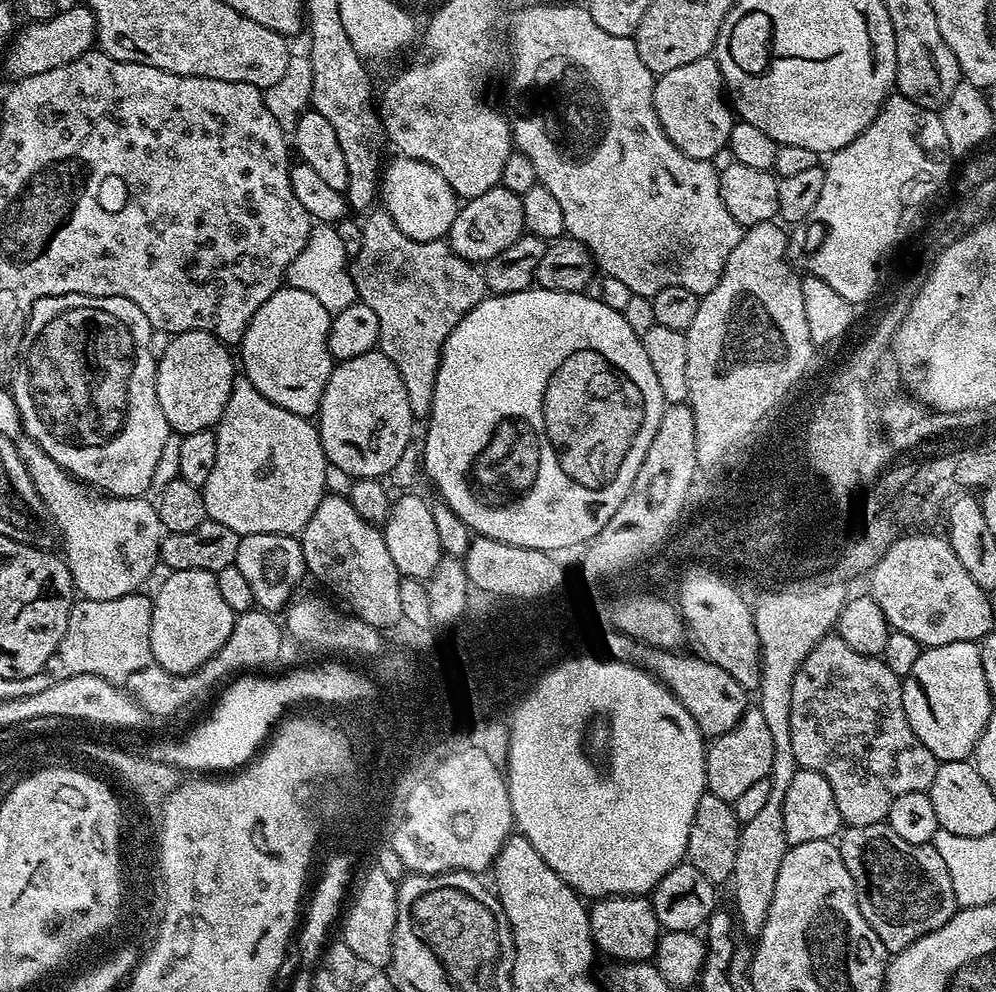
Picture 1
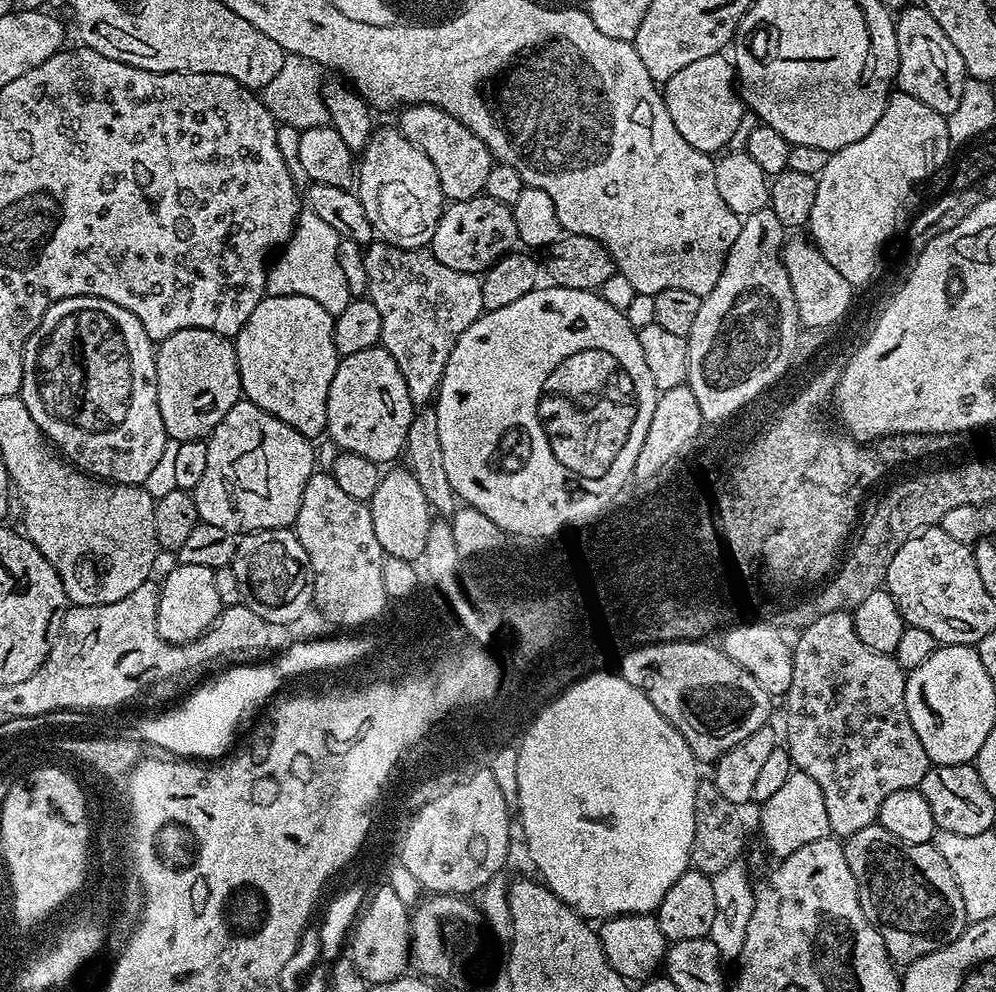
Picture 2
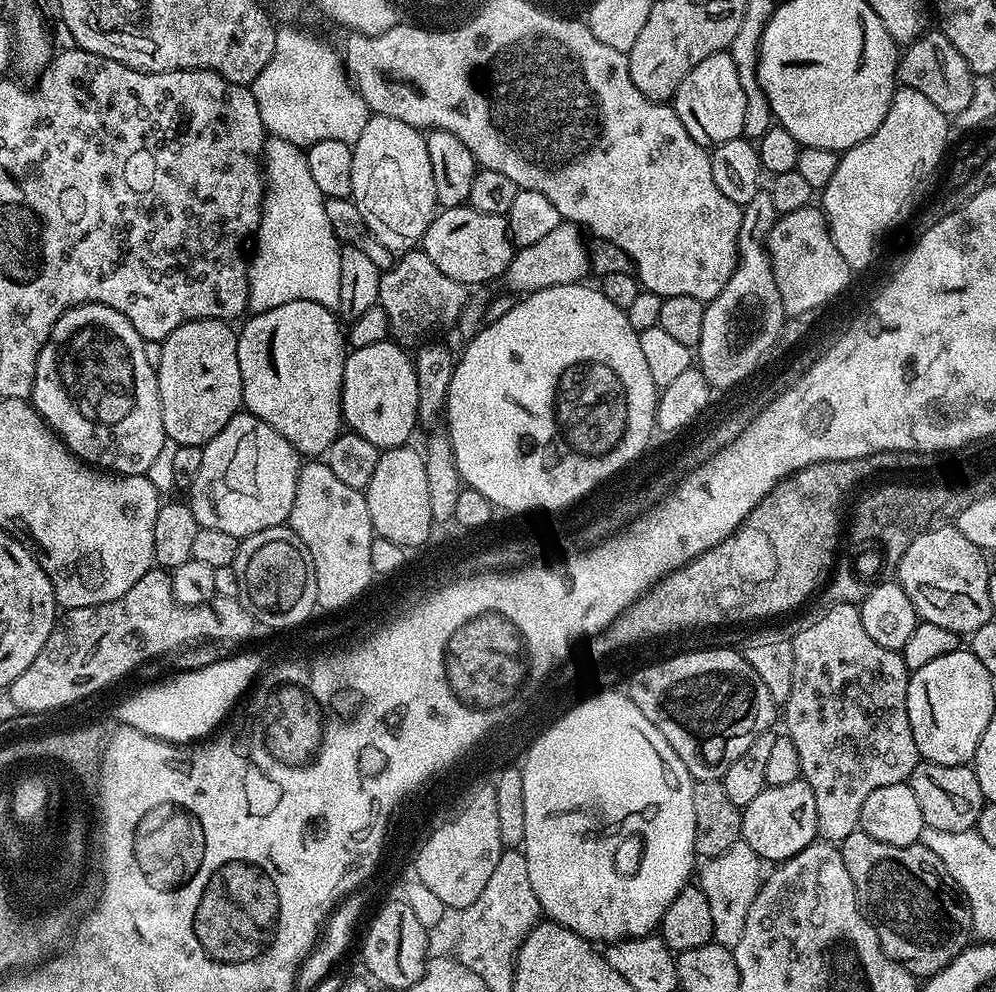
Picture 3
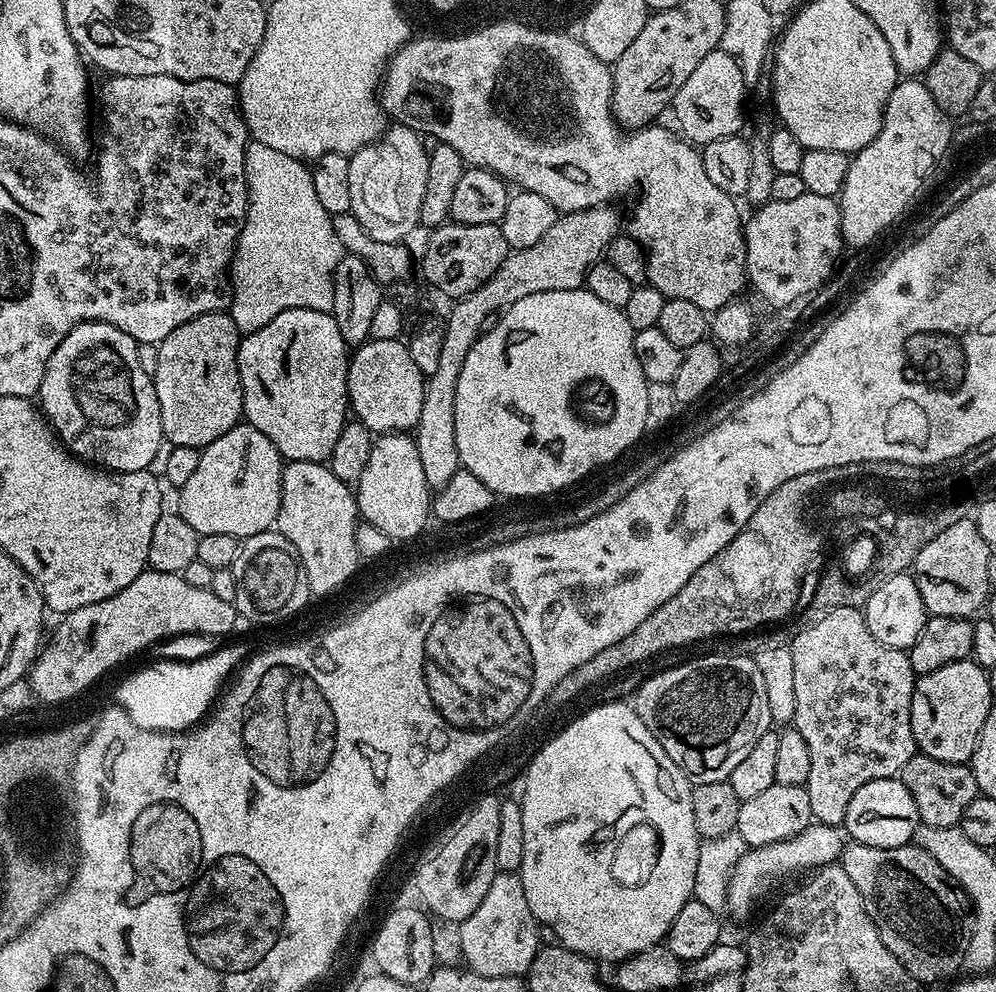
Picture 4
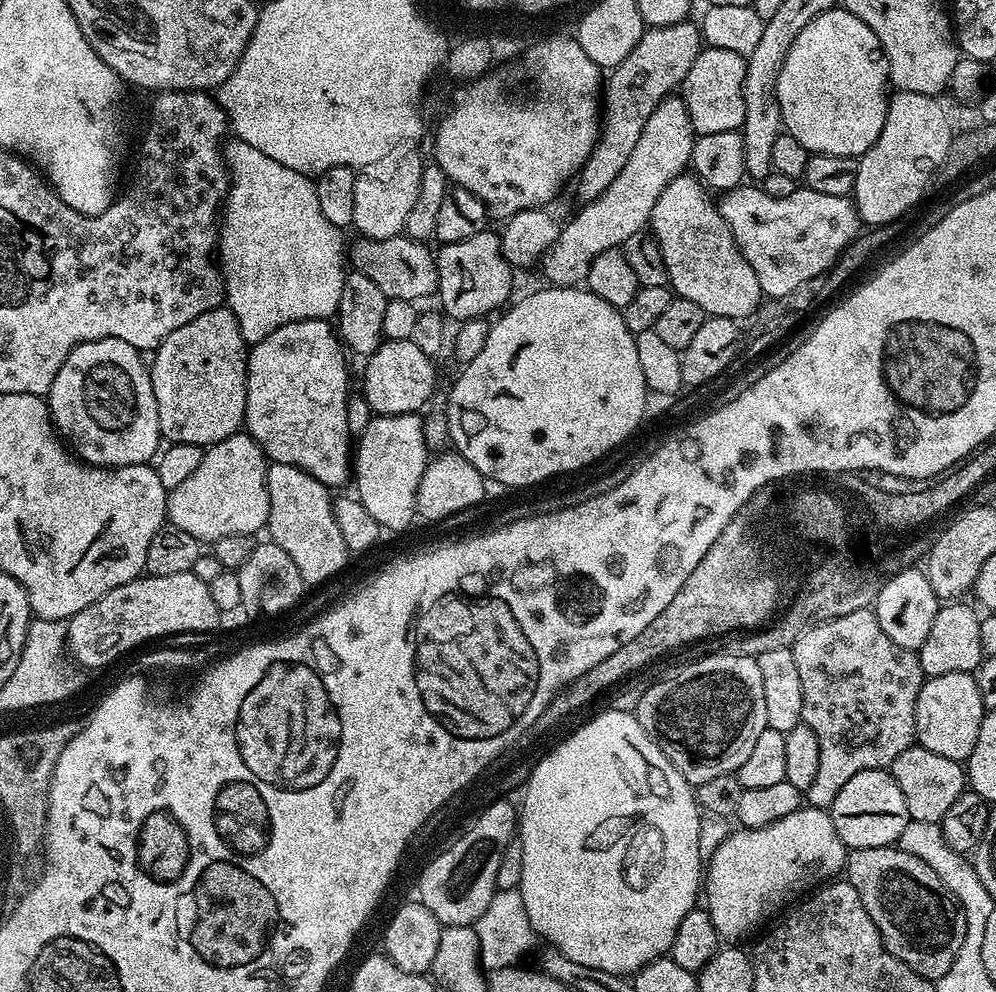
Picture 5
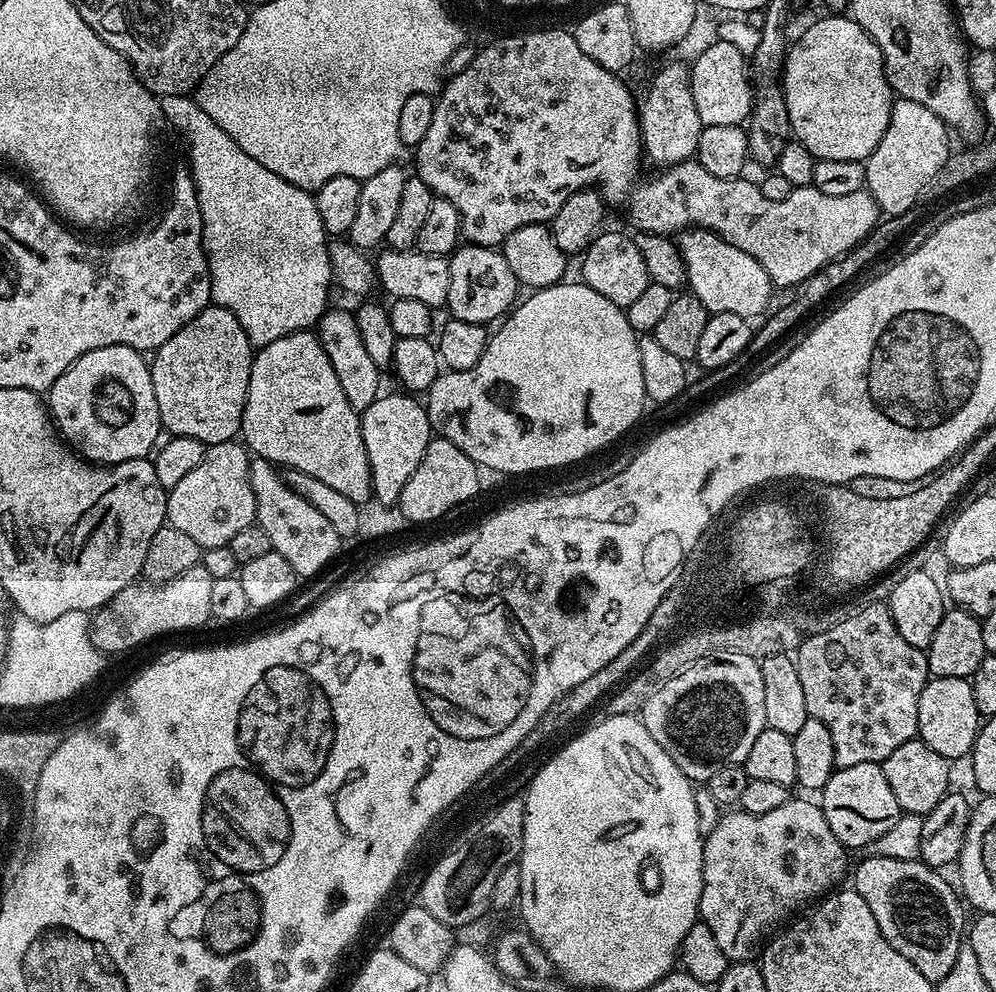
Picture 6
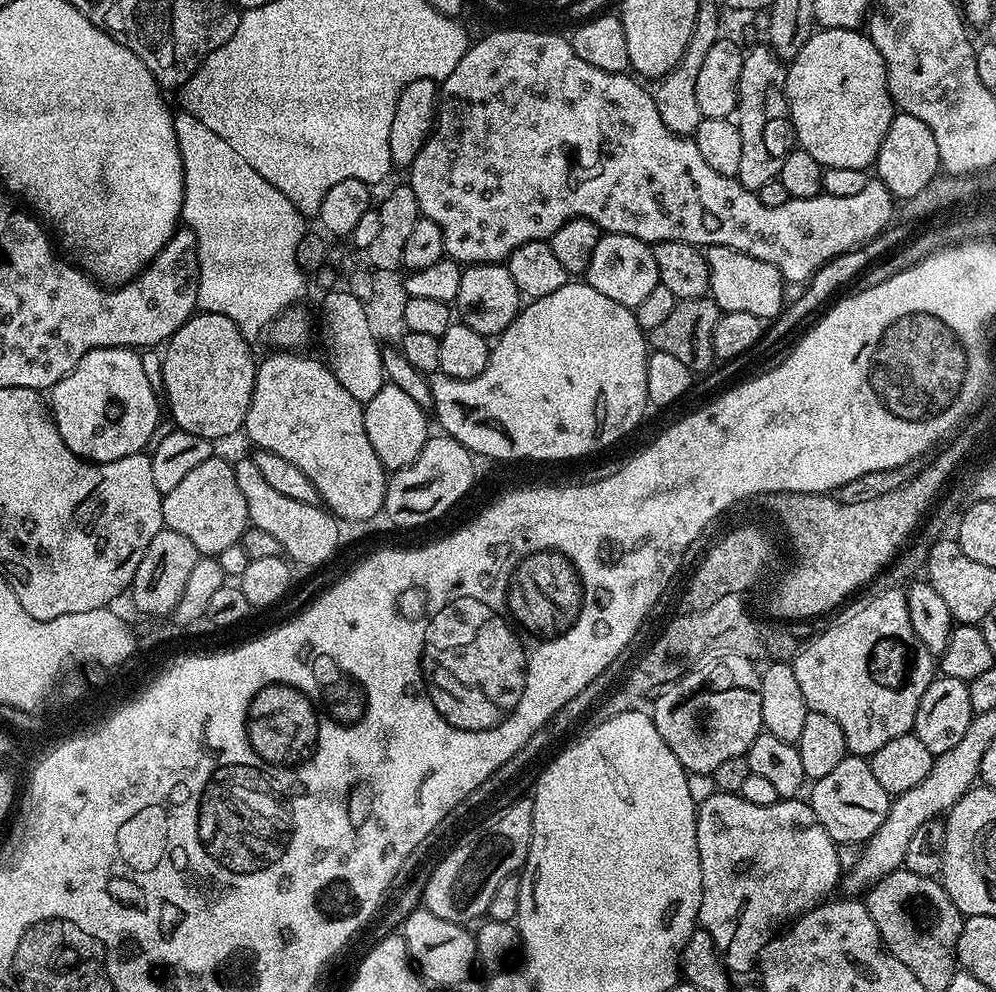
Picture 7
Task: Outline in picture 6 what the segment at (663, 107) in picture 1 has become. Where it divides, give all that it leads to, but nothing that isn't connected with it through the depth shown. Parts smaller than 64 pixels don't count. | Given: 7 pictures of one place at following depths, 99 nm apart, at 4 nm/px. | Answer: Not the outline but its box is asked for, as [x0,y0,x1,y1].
[690,38,754,126]

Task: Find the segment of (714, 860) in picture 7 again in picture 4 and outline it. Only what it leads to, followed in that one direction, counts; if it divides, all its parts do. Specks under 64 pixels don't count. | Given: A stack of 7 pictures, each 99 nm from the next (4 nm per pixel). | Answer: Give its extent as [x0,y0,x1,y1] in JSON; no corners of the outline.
[727,822,845,916]

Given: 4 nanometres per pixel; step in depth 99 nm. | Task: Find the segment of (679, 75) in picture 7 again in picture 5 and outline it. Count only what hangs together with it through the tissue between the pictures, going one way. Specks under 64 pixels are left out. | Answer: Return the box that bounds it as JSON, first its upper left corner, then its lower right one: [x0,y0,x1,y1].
[538,94,696,288]

